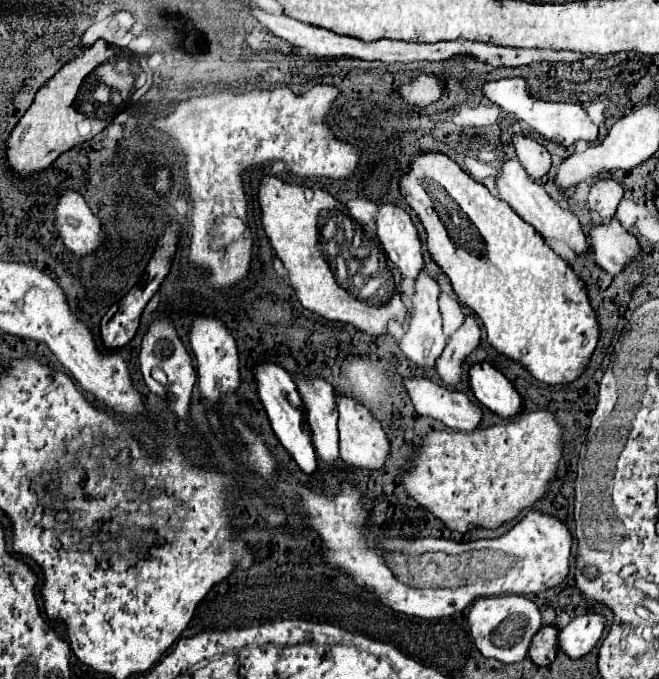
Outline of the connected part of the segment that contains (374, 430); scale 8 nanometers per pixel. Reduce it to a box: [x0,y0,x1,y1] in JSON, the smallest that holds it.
[334,388,390,470]

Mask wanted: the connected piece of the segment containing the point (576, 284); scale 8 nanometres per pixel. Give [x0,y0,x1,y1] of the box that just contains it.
[400,152,598,384]

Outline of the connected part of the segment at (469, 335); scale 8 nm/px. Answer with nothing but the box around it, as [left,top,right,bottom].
[436,316,480,388]

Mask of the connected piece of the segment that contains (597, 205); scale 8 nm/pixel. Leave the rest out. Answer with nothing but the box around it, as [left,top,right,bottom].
[588,178,622,220]

